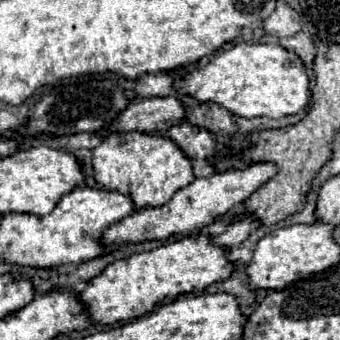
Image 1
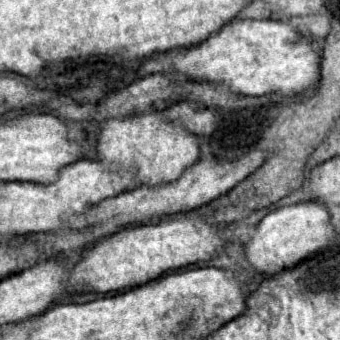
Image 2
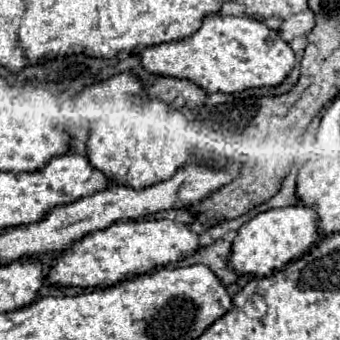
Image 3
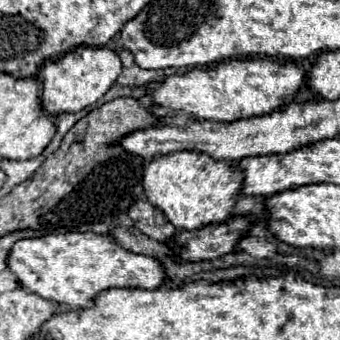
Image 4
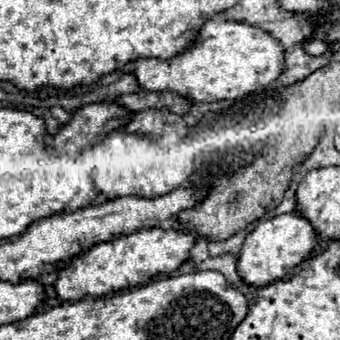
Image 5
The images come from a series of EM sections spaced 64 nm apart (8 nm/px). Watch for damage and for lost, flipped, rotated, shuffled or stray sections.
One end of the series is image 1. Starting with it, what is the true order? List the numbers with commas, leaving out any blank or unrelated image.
1, 2, 3, 4, 5

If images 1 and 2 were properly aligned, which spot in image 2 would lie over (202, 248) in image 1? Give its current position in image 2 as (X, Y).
(208, 222)

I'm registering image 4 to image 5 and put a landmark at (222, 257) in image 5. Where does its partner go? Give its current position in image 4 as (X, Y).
(136, 77)

